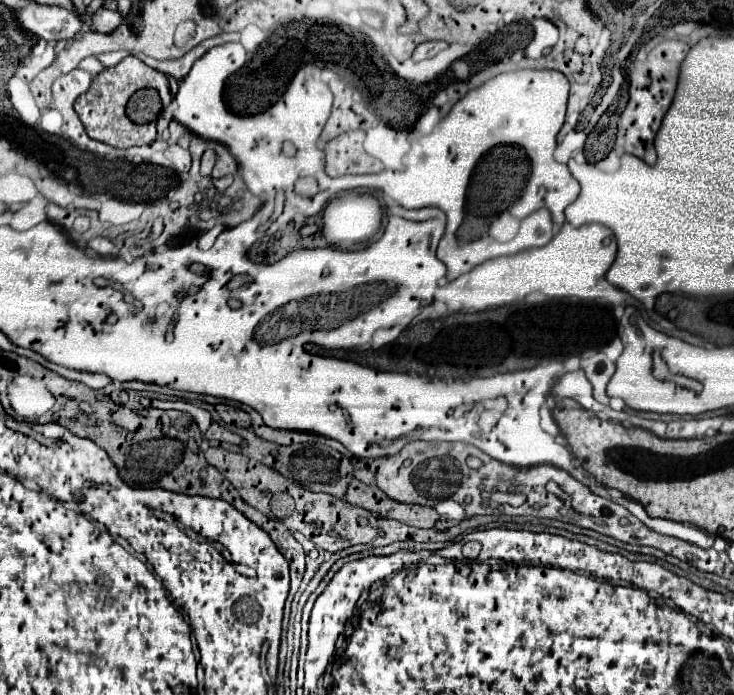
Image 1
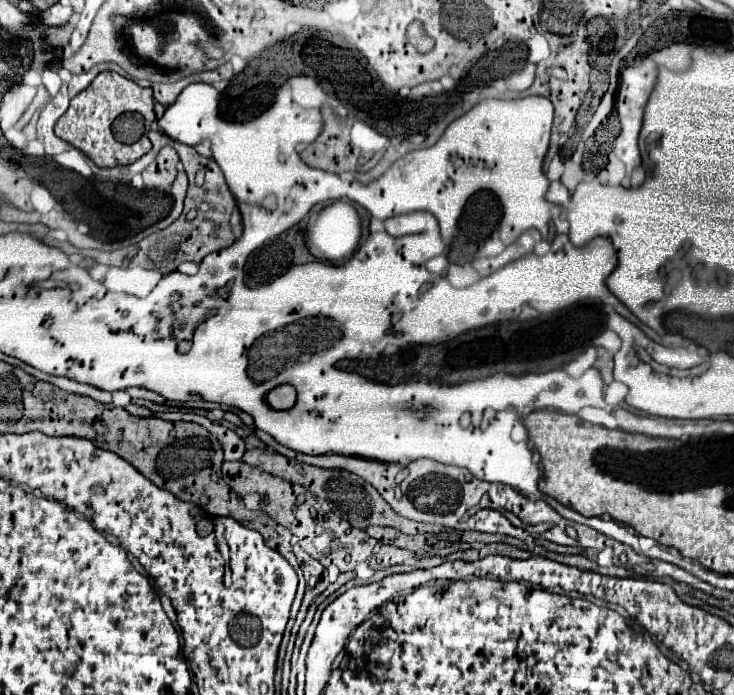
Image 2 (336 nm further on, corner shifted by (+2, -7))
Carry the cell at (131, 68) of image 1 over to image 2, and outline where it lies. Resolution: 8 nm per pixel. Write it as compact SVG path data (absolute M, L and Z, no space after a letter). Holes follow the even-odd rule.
M101 72L89 84L89 88L85 88L83 92L79 92L71 100L69 110L55 124L55 134L61 136L71 146L75 146L77 150L85 152L99 168L127 166L127 164L133 164L135 160L139 160L143 154L147 154L151 150L149 138L141 138L133 146L121 146L121 142L117 142L113 138L113 134L109 130L113 118L117 118L117 114L123 114L123 112L129 112L129 110L137 110L139 114L143 114L145 122L153 122L155 112L153 112L151 88L141 88L139 84L135 84L133 80L129 80L129 78L125 78L117 72Z

